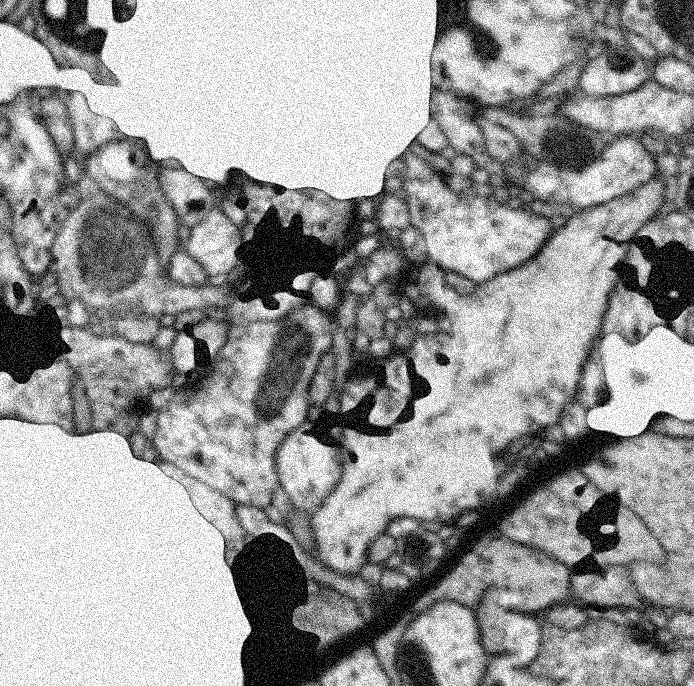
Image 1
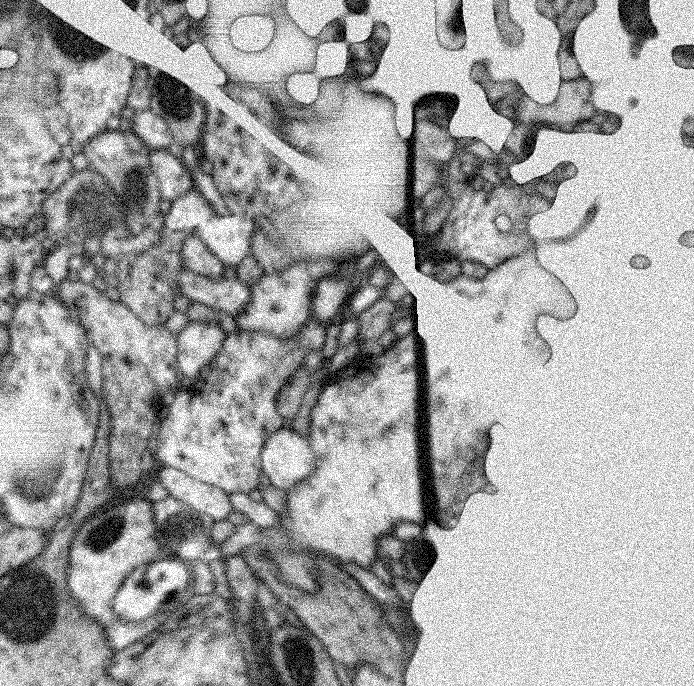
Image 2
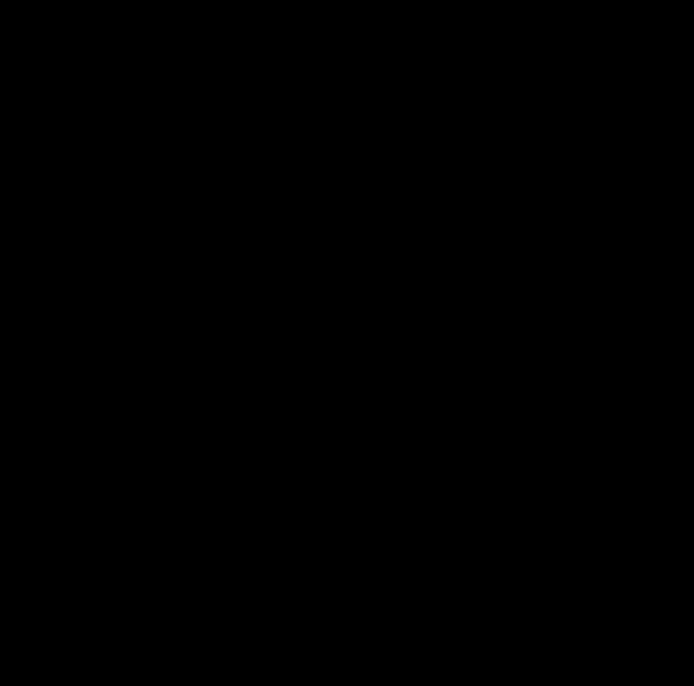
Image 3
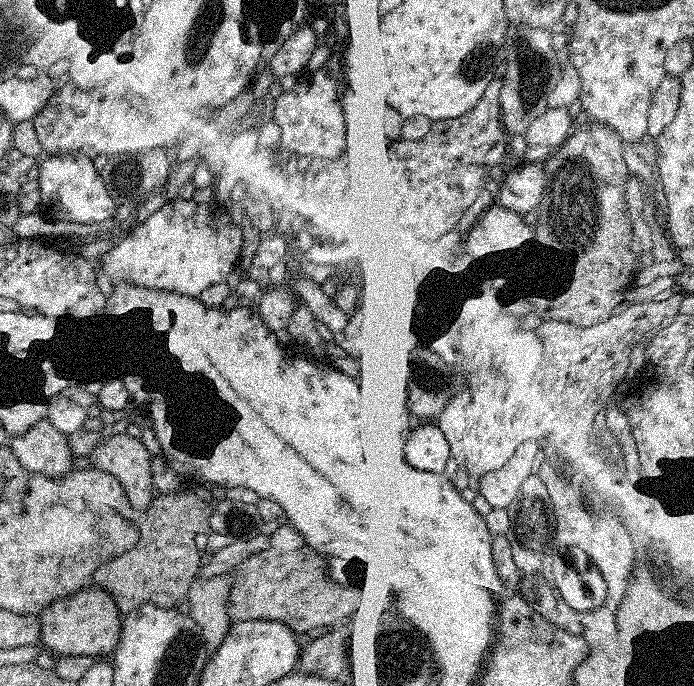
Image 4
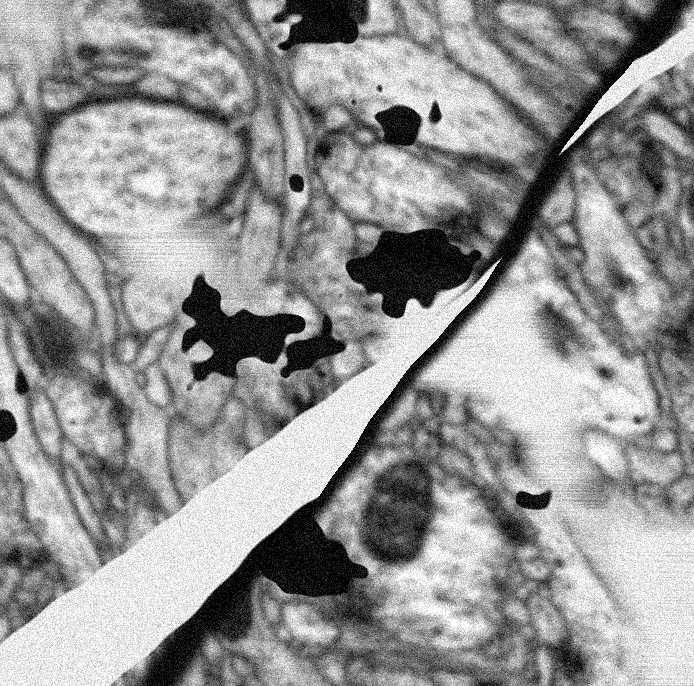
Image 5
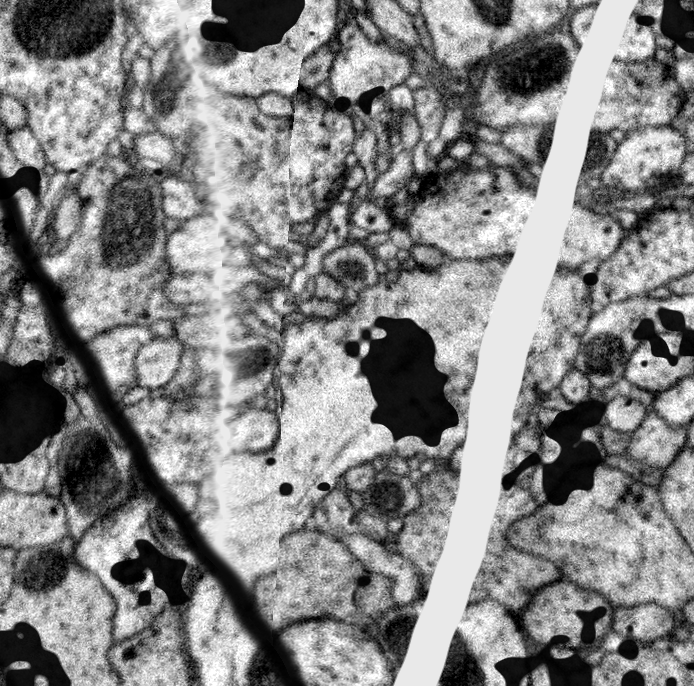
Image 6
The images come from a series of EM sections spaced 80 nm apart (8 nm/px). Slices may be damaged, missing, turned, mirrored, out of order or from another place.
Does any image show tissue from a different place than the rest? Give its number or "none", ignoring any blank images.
5

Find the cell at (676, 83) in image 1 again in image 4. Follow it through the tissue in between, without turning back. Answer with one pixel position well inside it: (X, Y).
(21, 100)

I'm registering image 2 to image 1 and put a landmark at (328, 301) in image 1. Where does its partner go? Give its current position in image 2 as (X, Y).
(329, 302)

